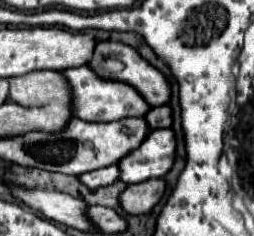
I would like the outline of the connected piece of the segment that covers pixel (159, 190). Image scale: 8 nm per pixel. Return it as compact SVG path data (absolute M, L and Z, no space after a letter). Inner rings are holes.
M148 179L142 183L128 185L118 197L120 209L128 215L148 213L160 201L162 193L164 193L164 181L162 179Z

